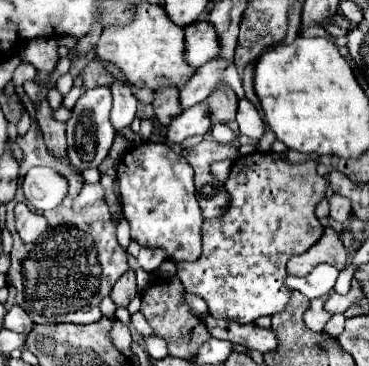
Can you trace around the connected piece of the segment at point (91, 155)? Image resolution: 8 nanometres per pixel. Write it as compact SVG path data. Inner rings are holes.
M95 86L83 92L83 96L77 100L75 108L71 110L71 118L67 120L67 156L71 160L73 166L77 166L79 170L85 168L97 168L99 162L107 156L113 138L115 138L115 130L109 122L109 110L111 110L111 88L109 86Z

